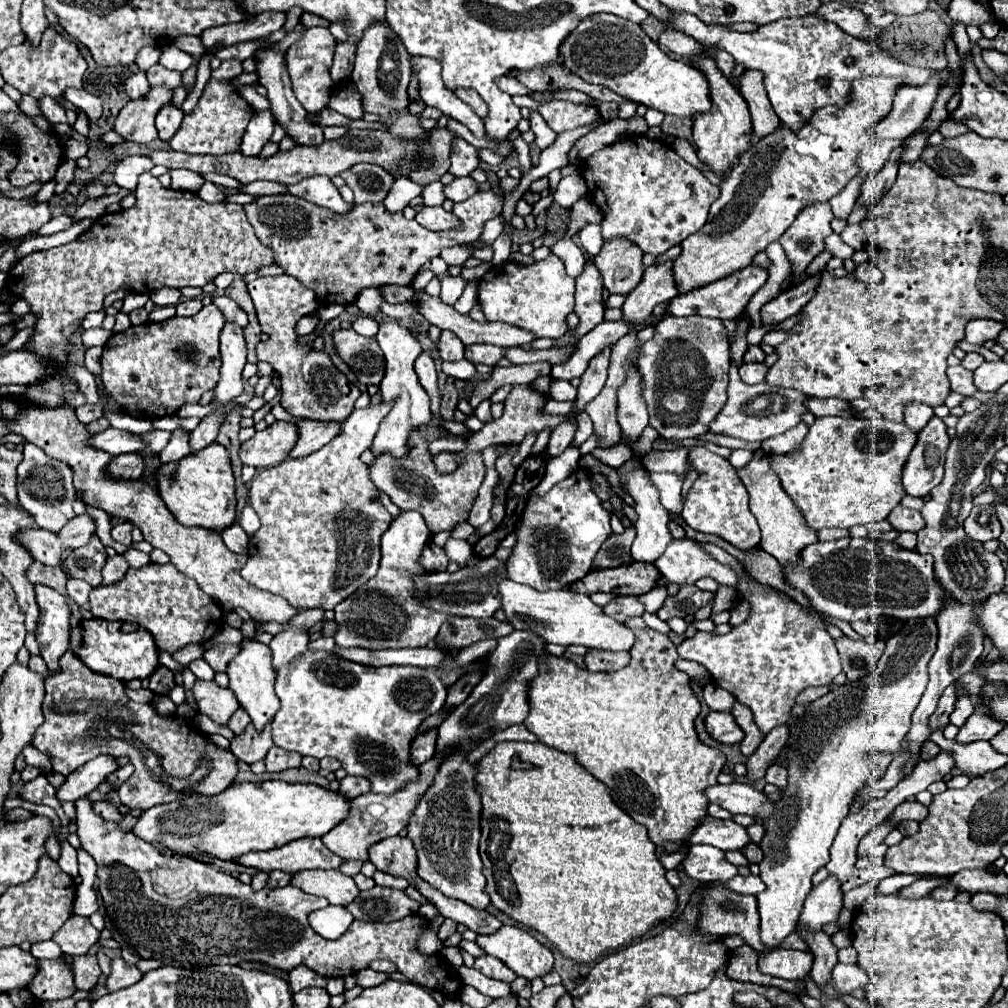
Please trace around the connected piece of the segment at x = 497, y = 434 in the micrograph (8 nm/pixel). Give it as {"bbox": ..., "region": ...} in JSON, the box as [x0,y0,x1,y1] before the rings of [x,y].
{"bbox":[465,385,565,453],"region":[[[517,385],[517,387],[513,387],[511,393],[507,395],[507,399],[503,401],[503,405],[505,405],[503,415],[499,419],[493,419],[493,421],[485,423],[479,433],[471,435],[467,439],[465,453],[469,453],[469,451],[483,451],[483,449],[487,449],[491,445],[519,445],[525,439],[525,435],[529,435],[529,433],[539,435],[545,429],[553,431],[557,425],[561,425],[561,421],[565,421],[565,417],[563,415],[547,415],[547,413],[543,413],[543,407],[545,407],[547,399],[549,397],[537,393],[531,385]]]}

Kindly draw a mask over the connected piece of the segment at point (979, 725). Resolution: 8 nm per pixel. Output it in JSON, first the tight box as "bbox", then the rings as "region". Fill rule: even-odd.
{"bbox":[955,707,1007,743],"region":[[[975,707],[975,713],[967,719],[967,723],[959,729],[955,741],[957,743],[971,743],[979,739],[993,739],[1007,723],[993,717],[993,713],[985,707]]]}

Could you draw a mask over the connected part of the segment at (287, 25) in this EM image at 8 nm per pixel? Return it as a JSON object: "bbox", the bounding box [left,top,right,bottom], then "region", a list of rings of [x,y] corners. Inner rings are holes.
{"bbox":[282,7,303,34],"region":[[[294,7],[287,12],[286,21],[282,27],[282,29],[286,31],[286,34],[289,34],[294,30],[295,26],[300,21],[302,13],[303,10],[298,7]]]}

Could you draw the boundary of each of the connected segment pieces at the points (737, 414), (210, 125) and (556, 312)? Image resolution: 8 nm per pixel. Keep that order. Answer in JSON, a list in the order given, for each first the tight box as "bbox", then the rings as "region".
[{"bbox":[711,369,809,441],"region":[[[735,369],[729,371],[729,399],[725,407],[721,409],[721,415],[713,421],[711,431],[713,433],[723,433],[731,435],[737,439],[745,441],[765,441],[769,437],[781,435],[795,425],[803,421],[803,415],[809,411],[805,407],[805,397],[797,389],[785,389],[785,387],[771,387],[767,383],[757,383],[757,385],[747,385],[739,379],[739,373]]]},{"bbox":[169,59,255,155],"region":[[[237,59],[223,61],[221,67],[211,73],[211,79],[207,81],[207,85],[203,89],[197,107],[193,109],[191,115],[187,115],[183,119],[179,131],[169,141],[173,151],[197,153],[197,155],[225,155],[225,153],[233,153],[235,149],[239,149],[239,143],[241,143],[241,137],[243,137],[243,129],[247,127],[249,119],[255,113],[249,107],[249,103],[245,103],[237,95],[235,87],[231,85],[231,81],[237,79],[241,73],[243,73],[241,61],[237,61]]]},{"bbox":[479,257,575,339],"region":[[[547,257],[533,265],[519,265],[507,261],[501,267],[491,267],[481,277],[479,303],[487,321],[503,321],[521,329],[529,329],[537,337],[559,339],[569,331],[567,315],[575,307],[573,287],[575,279],[565,275],[561,259]]]}]

